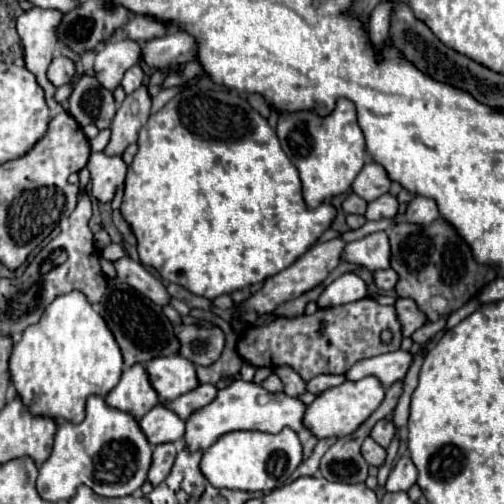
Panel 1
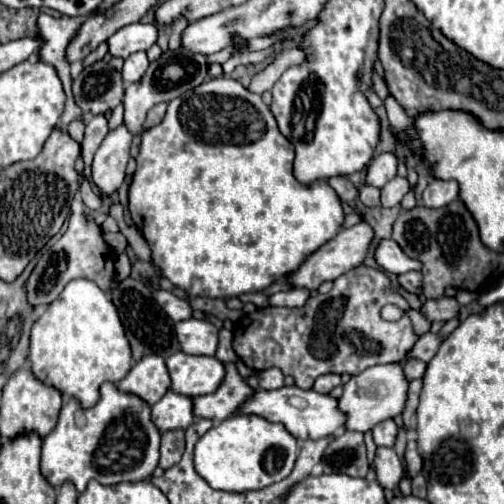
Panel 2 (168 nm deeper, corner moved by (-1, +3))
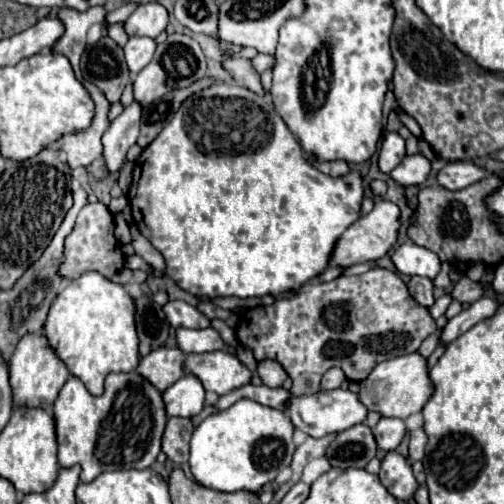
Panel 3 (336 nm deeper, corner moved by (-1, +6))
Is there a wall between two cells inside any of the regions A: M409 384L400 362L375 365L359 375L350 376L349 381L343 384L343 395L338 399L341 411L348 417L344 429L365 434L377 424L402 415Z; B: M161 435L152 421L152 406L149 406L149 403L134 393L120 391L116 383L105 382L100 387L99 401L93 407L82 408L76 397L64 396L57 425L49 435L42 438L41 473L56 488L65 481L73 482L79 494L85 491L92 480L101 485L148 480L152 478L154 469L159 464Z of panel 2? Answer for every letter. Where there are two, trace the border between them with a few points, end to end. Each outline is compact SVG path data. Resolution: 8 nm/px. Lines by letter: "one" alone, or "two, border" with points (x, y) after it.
A: one
B: one

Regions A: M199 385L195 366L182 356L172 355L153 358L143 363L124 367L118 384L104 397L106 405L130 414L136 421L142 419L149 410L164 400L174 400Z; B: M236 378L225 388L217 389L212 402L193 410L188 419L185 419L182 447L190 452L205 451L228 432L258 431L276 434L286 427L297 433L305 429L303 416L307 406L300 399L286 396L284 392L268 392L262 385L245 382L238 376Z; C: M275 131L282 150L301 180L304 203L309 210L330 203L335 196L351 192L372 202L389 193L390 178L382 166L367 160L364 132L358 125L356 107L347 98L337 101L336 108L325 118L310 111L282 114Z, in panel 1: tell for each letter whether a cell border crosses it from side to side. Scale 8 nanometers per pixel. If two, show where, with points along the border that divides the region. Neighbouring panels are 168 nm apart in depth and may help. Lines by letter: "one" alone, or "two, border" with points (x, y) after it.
A: two, border (144, 364), (149, 384), (161, 400)
B: one
C: two, border (366, 159), (353, 179), (350, 191)

